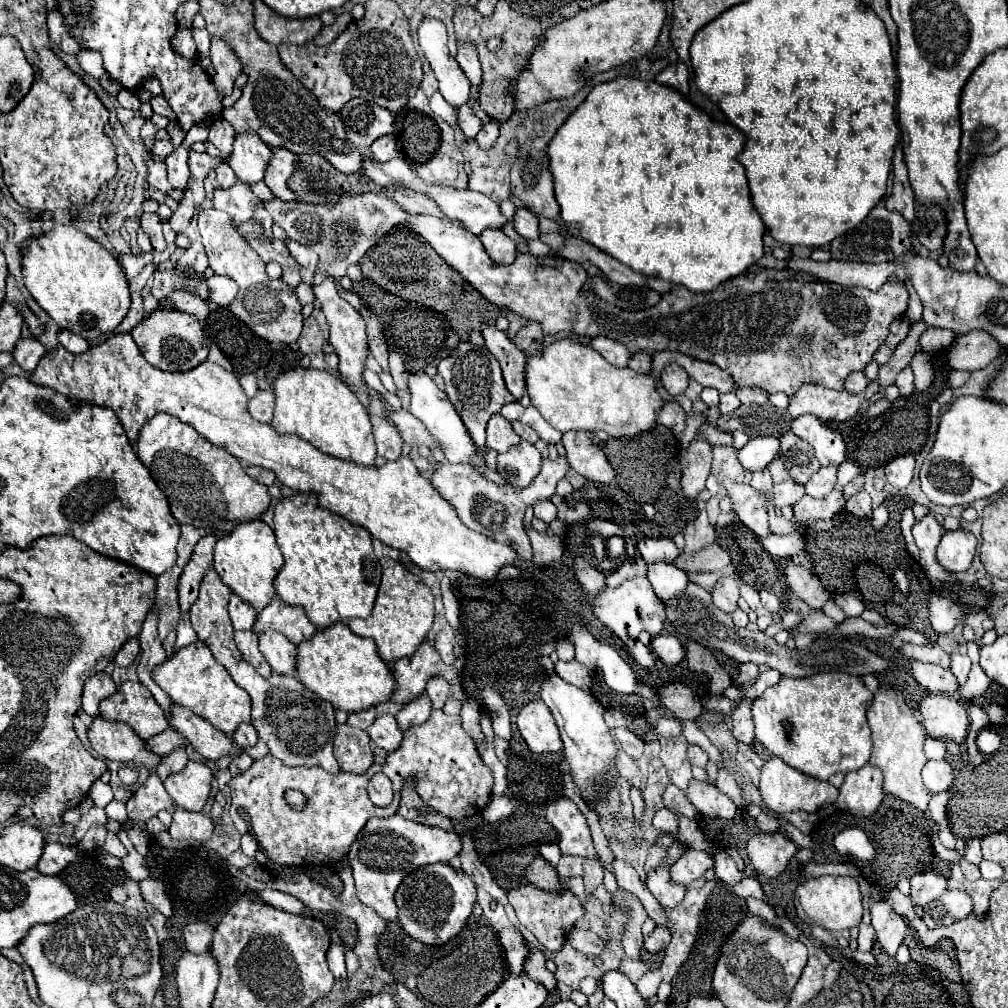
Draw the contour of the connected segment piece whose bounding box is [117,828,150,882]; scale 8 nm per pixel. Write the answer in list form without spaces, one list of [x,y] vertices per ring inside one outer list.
[[[121,828],[117,833],[117,837],[128,851],[127,855],[121,859],[122,869],[125,871],[127,877],[136,882],[144,880],[150,874],[150,870],[146,866],[146,860],[136,852],[124,828]]]

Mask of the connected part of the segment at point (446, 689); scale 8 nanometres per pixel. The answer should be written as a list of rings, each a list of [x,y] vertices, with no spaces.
[[[442,676],[430,678],[428,684],[426,684],[426,692],[428,692],[434,708],[442,708],[448,698],[456,698],[456,700],[462,700],[464,698],[462,688],[458,684],[446,682]]]

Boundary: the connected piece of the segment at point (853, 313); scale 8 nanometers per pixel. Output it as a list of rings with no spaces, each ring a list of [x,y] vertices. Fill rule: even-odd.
[[[410,216],[408,228],[420,234],[432,244],[432,248],[468,280],[486,300],[500,308],[510,308],[526,320],[536,320],[544,328],[544,334],[576,332],[586,336],[608,336],[624,344],[632,354],[646,352],[654,354],[660,350],[678,350],[692,358],[718,364],[728,374],[734,376],[738,386],[758,386],[768,394],[784,392],[788,396],[796,394],[802,384],[818,384],[832,390],[842,390],[848,374],[864,370],[872,360],[872,354],[886,340],[890,324],[900,318],[908,308],[908,290],[904,284],[884,284],[884,288],[872,292],[866,288],[848,288],[838,284],[828,284],[812,280],[808,274],[784,274],[782,270],[758,270],[756,274],[736,276],[726,280],[712,292],[696,294],[684,286],[672,286],[670,292],[662,294],[662,300],[640,312],[628,312],[620,308],[606,308],[604,302],[594,292],[584,292],[588,274],[582,264],[560,258],[546,256],[536,258],[532,254],[518,252],[516,260],[508,266],[494,264],[486,254],[480,238],[468,232],[460,222],[442,220],[434,216]],[[804,286],[812,286],[812,294],[804,296]]]

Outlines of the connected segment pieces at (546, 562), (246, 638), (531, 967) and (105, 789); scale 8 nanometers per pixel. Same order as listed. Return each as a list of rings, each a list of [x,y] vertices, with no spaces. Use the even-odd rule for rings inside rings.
[[[526,526],[528,538],[532,542],[534,550],[534,564],[544,568],[550,566],[554,560],[558,560],[563,554],[563,542],[558,536],[550,536],[548,532],[538,532],[532,526]]]
[[[246,630],[246,632],[234,632],[234,640],[236,640],[236,646],[240,648],[240,652],[244,654],[244,658],[246,658],[264,678],[268,678],[268,676],[270,676],[270,664],[264,660],[264,656],[262,656],[260,650],[258,650],[258,636],[256,636],[252,630]]]
[[[526,942],[526,948],[528,948],[528,956],[524,960],[524,974],[532,976],[532,980],[540,980],[552,992],[556,988],[556,978],[544,966],[544,962],[546,962],[544,952],[538,950],[536,946],[532,946],[530,942]]]
[[[96,780],[96,782],[92,784],[88,796],[90,796],[90,798],[94,800],[94,804],[100,806],[100,808],[104,808],[104,806],[106,806],[108,802],[112,802],[112,798],[114,798],[112,788],[110,788],[108,784],[104,784],[102,780]]]

